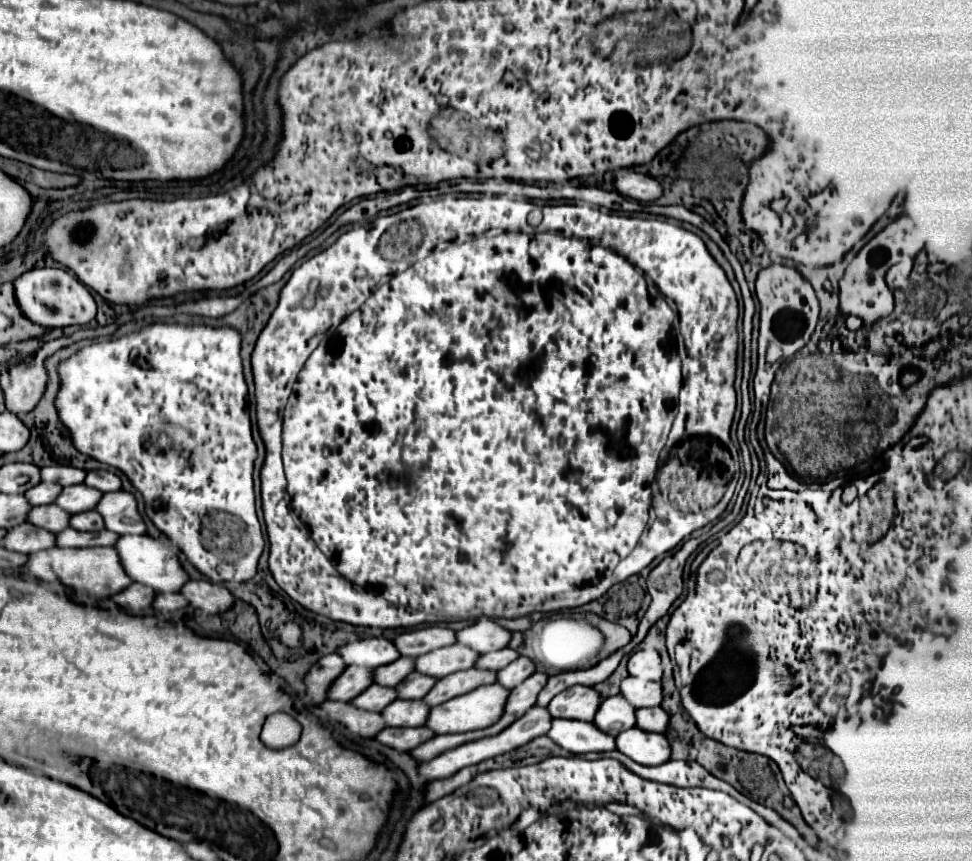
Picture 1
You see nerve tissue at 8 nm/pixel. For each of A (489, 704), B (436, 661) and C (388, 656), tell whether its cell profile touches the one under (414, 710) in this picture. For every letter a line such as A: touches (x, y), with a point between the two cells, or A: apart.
A: touches (427, 716)
B: apart
C: apart

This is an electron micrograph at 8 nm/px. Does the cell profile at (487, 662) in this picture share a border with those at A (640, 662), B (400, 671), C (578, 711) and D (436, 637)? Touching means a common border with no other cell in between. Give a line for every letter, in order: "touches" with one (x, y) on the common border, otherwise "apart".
A: apart
B: apart
C: apart
D: apart

